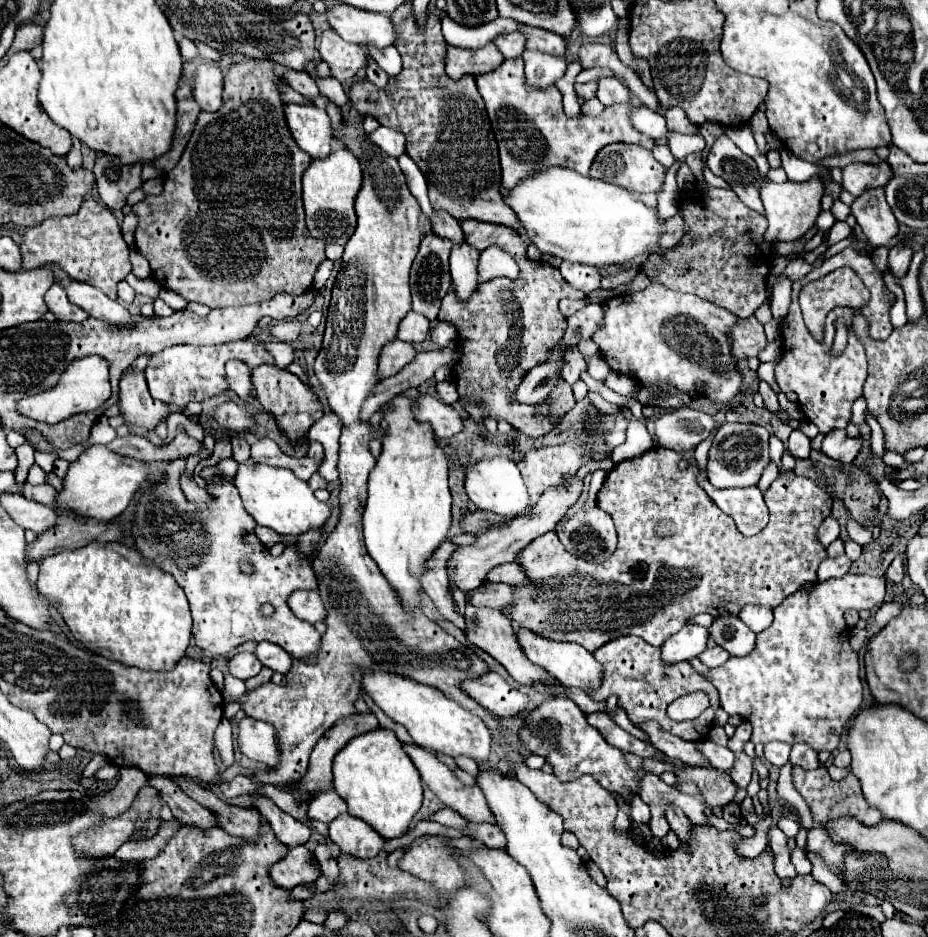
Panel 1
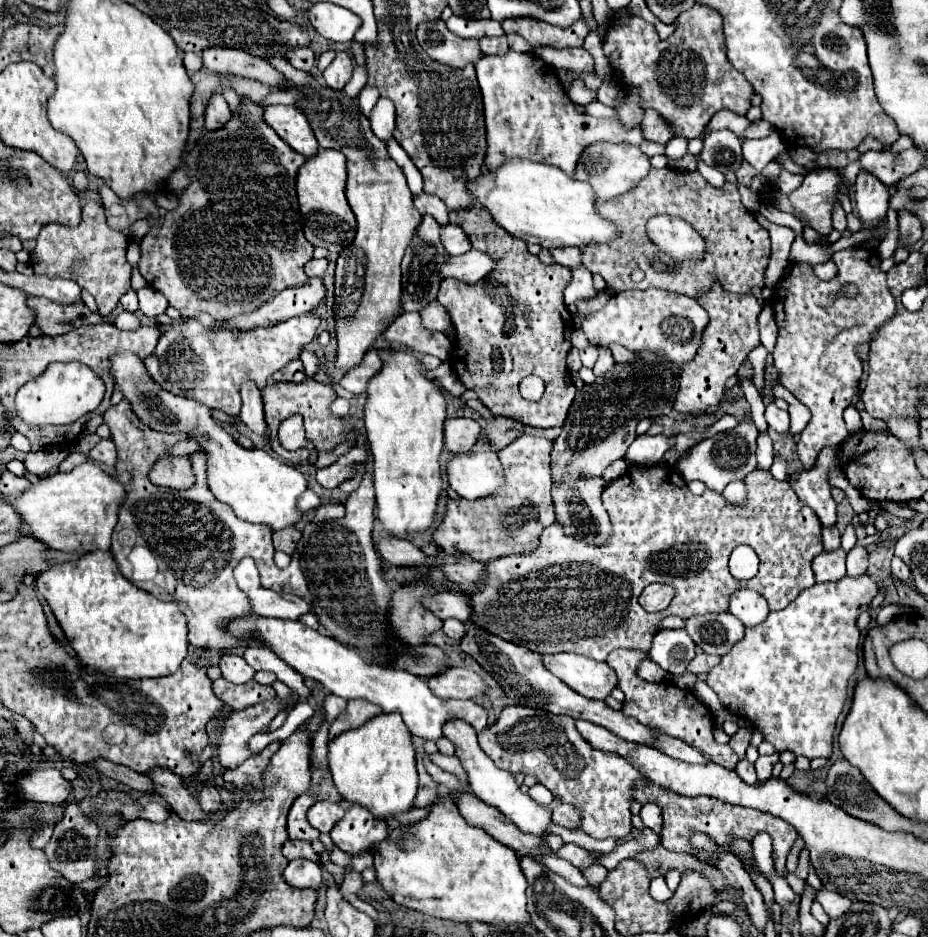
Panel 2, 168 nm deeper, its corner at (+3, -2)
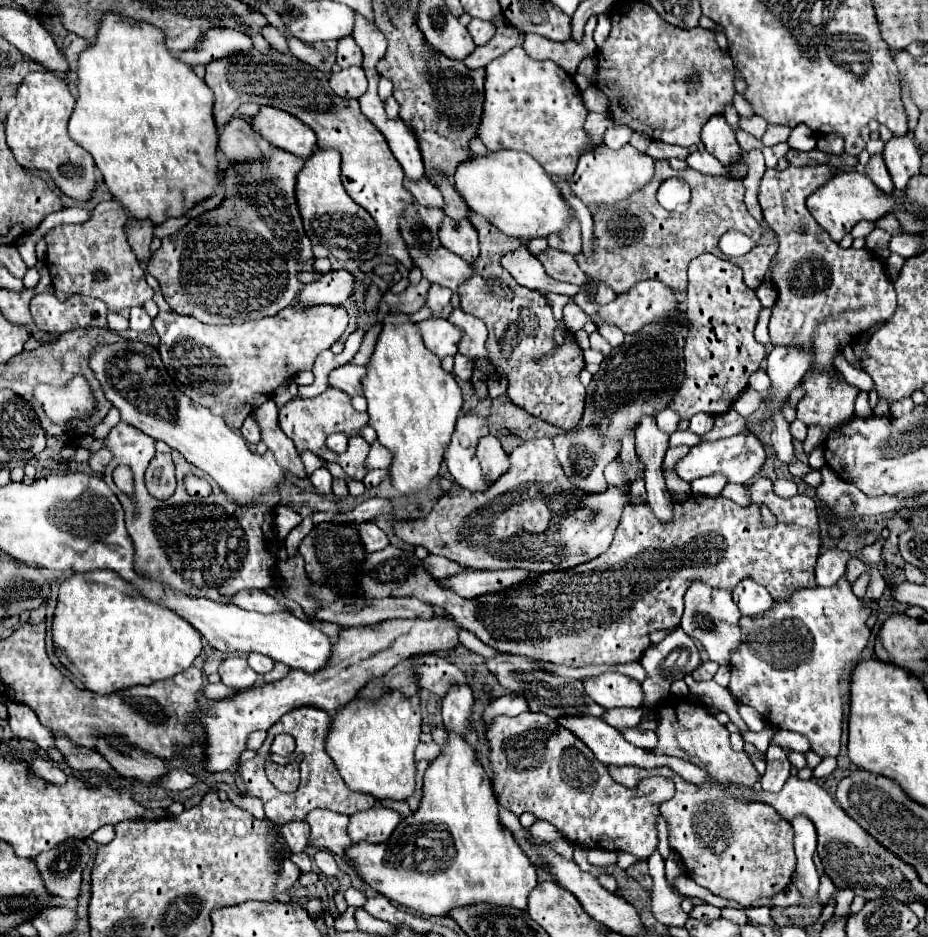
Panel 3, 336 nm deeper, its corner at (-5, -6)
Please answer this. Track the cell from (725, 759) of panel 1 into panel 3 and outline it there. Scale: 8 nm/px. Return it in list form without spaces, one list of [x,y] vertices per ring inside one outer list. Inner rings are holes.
[[[628,728],[628,730],[622,730],[624,738],[628,738],[628,742],[632,742],[634,746],[638,748],[644,748],[644,750],[654,750],[658,746],[658,736],[652,732],[652,730],[636,730],[636,728]]]

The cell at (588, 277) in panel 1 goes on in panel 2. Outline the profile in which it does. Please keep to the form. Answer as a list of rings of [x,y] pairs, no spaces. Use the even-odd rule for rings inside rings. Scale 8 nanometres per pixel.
[[[566,246],[564,250],[550,250],[550,252],[552,252],[552,256],[554,256],[554,260],[558,264],[562,264],[562,266],[566,266],[570,270],[582,262],[580,248],[576,248],[576,246]]]

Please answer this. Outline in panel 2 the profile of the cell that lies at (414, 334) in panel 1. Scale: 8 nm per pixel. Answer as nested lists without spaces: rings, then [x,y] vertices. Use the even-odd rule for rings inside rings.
[[[418,312],[400,314],[384,332],[386,342],[402,344],[418,354],[432,354],[440,360],[446,360],[452,352],[452,342],[444,332],[426,330],[420,322]]]

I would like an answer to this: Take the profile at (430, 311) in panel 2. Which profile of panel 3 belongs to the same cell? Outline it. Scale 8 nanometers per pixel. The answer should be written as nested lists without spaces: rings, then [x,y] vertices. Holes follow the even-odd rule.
[[[432,284],[432,290],[428,290],[428,308],[432,310],[432,316],[438,318],[442,316],[442,310],[450,304],[450,290],[444,290],[444,286]]]

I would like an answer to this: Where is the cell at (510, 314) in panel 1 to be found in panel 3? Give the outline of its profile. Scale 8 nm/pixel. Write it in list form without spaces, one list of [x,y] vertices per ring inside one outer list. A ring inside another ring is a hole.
[[[468,210],[468,220],[480,236],[480,258],[474,262],[476,274],[458,290],[462,310],[486,322],[488,360],[494,372],[508,380],[506,394],[512,404],[566,432],[574,430],[582,418],[586,398],[586,390],[578,380],[584,360],[574,334],[570,330],[562,330],[564,344],[556,346],[554,332],[560,328],[560,324],[552,314],[546,294],[516,284],[512,274],[502,268],[502,256],[520,248],[522,242],[500,234],[496,226],[492,226],[474,210]],[[536,356],[544,358],[536,360]]]

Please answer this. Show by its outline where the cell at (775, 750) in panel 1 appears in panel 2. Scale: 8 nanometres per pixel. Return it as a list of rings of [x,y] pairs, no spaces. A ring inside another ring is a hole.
[[[772,754],[772,756],[758,756],[756,760],[756,774],[758,774],[758,780],[764,782],[772,776],[772,768],[774,764],[778,762],[778,754]]]

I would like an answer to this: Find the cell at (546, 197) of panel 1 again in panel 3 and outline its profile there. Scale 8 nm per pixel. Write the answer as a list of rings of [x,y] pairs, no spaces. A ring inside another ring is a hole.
[[[502,150],[500,154],[488,154],[484,158],[476,156],[474,162],[456,168],[454,180],[468,208],[482,214],[510,238],[548,238],[550,234],[566,230],[574,218],[574,210],[560,194],[556,182],[528,154]]]

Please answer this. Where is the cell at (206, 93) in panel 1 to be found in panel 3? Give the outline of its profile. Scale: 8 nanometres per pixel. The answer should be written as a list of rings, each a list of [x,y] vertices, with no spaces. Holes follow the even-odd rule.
[[[234,116],[218,134],[218,148],[226,154],[230,162],[244,162],[244,158],[260,158],[262,152],[254,142],[252,126]]]

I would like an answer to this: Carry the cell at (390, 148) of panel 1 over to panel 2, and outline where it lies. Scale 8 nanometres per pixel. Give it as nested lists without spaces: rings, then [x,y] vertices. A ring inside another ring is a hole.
[[[380,98],[376,102],[376,106],[372,108],[370,126],[372,126],[372,132],[380,140],[386,142],[388,138],[392,138],[392,132],[396,126],[396,114],[394,114],[394,106],[392,106],[392,102],[388,102],[388,98]]]

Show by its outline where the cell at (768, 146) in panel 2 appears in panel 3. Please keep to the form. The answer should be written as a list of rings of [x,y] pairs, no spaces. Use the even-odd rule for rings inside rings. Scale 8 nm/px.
[[[796,126],[790,136],[788,136],[788,142],[786,142],[792,150],[812,150],[816,148],[816,136],[806,128],[806,126]]]

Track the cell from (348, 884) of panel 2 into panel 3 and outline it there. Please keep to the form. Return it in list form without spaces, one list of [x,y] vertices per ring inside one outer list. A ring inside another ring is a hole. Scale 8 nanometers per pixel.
[[[312,810],[306,816],[306,822],[310,824],[310,846],[324,848],[342,860],[348,860],[346,848],[352,844],[352,840],[346,834],[348,828],[348,816],[332,812],[332,810]]]

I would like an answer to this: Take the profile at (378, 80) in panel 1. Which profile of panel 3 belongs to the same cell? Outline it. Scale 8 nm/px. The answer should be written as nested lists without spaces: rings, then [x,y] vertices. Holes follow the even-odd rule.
[[[342,38],[338,42],[338,66],[346,68],[346,66],[360,66],[362,64],[362,50],[358,48],[358,44],[354,42],[354,38]]]

